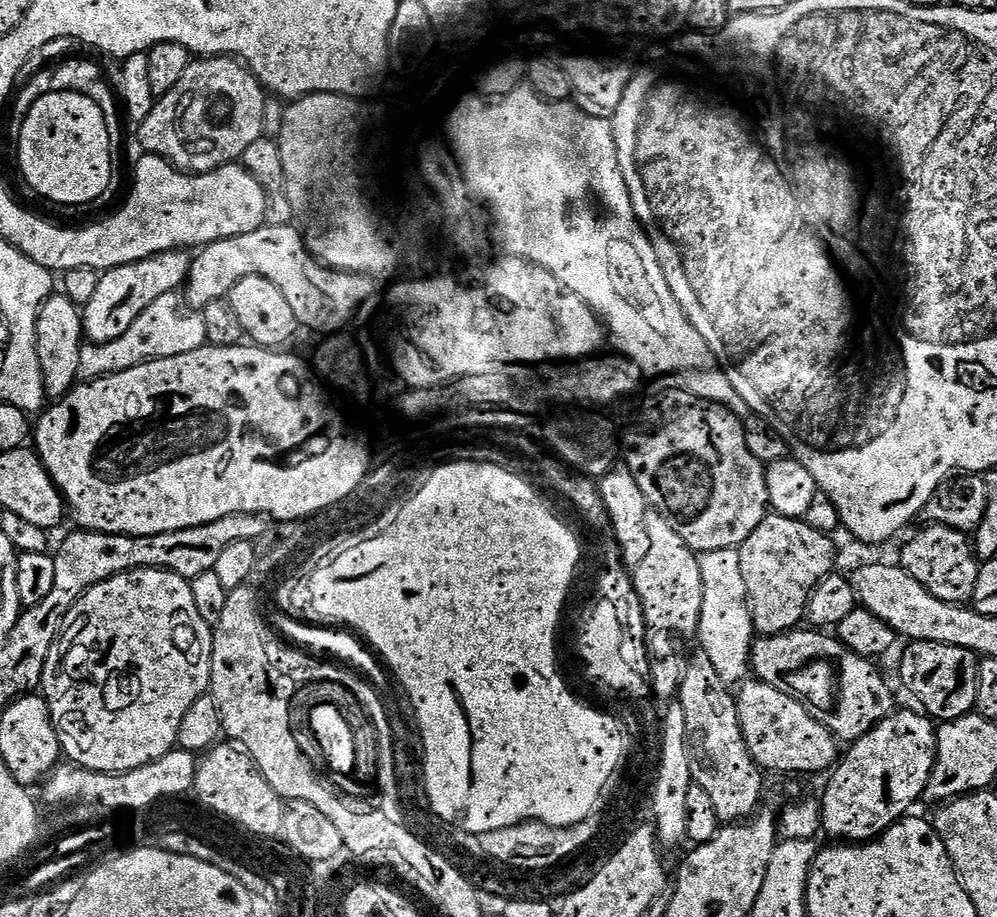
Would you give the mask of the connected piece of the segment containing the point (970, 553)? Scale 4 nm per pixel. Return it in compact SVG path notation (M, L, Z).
M941 524L925 529L925 532L920 533L905 546L899 563L919 584L926 586L926 590L930 590L934 598L947 604L967 605L974 594L981 565L973 541L965 533L942 527Z

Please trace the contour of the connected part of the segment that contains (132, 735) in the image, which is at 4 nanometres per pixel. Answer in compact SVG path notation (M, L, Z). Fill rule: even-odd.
M140 568L136 572L123 572L85 592L84 597L64 615L60 632L50 650L50 658L46 658L40 683L44 701L52 715L52 724L56 727L60 739L61 753L78 768L94 772L121 773L145 768L147 764L152 764L167 752L173 751L177 747L178 726L182 726L186 710L190 710L196 699L209 691L212 683L213 631L213 625L202 622L202 614L198 614L198 606L194 606L191 583L184 577L161 568Z

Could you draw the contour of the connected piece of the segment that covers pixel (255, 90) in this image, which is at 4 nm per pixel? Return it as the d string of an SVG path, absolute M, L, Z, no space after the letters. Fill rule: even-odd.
M206 56L193 59L186 74L165 96L159 97L150 114L138 125L145 153L160 156L181 172L209 172L241 159L243 152L265 135L263 112L266 89L243 60L235 56Z

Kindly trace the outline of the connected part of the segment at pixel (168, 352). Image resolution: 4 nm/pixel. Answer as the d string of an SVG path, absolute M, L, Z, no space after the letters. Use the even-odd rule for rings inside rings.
M176 292L162 294L151 306L146 306L142 314L118 338L109 344L97 344L96 361L92 368L97 377L106 376L113 372L122 372L125 368L133 368L139 364L147 364L150 360L161 360L167 356L177 356L178 354L190 354L190 350L198 350L208 344L206 338L206 322L202 322L200 312L186 306Z

